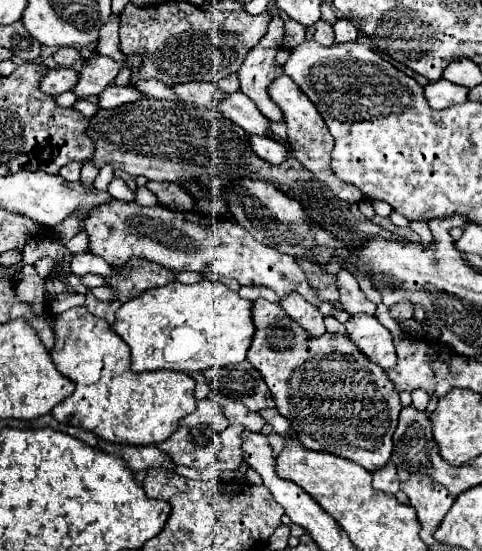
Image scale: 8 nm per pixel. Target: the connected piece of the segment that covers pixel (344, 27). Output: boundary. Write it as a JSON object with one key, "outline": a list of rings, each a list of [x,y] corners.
{"outline":[[[337,20],[333,24],[333,30],[335,30],[335,42],[355,42],[357,40],[357,34],[359,30],[355,28],[353,22],[349,20]]]}

